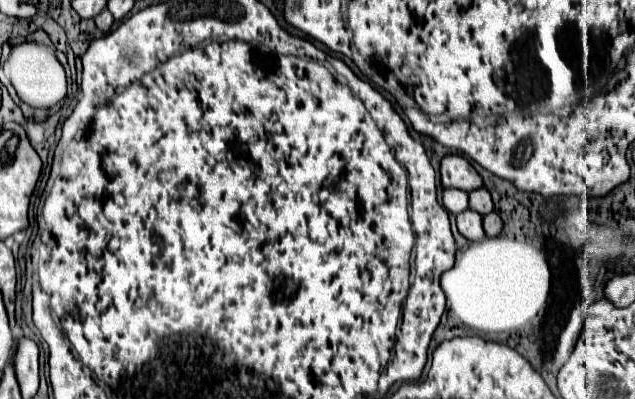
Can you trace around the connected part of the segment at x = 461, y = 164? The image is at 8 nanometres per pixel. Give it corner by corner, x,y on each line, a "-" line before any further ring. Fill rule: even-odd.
445,156
441,162
441,182
443,188
457,188
465,192
473,192
483,186
481,176
475,172
475,168
461,156

